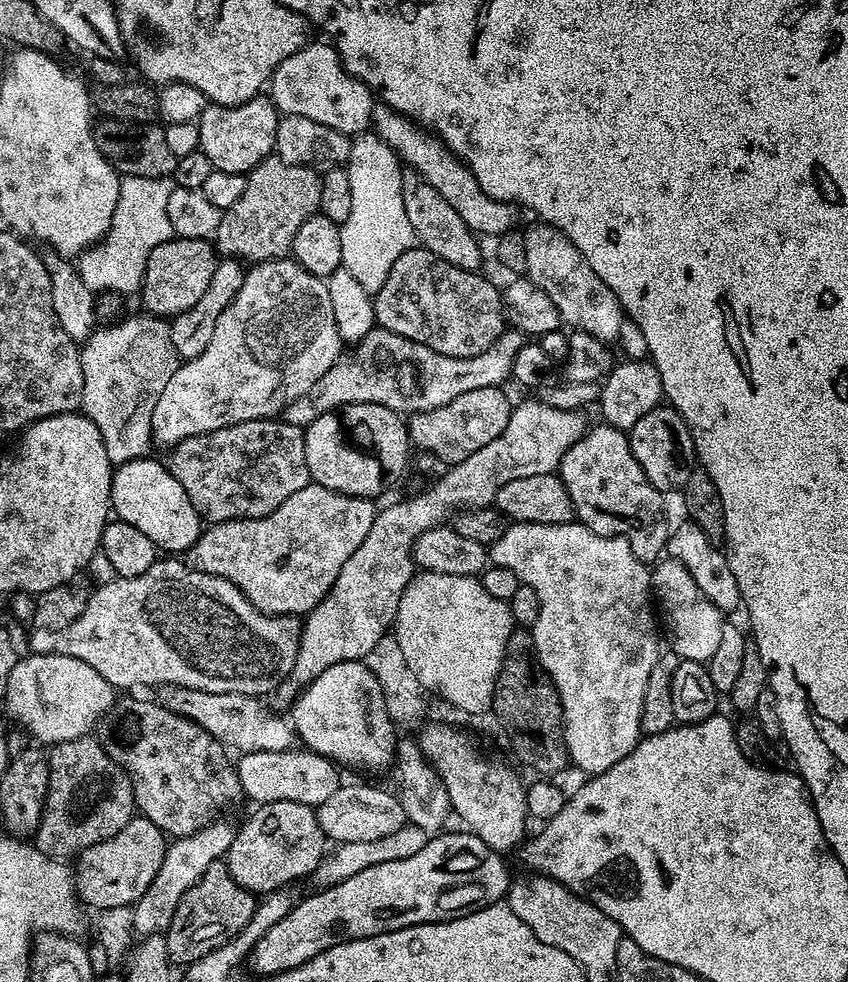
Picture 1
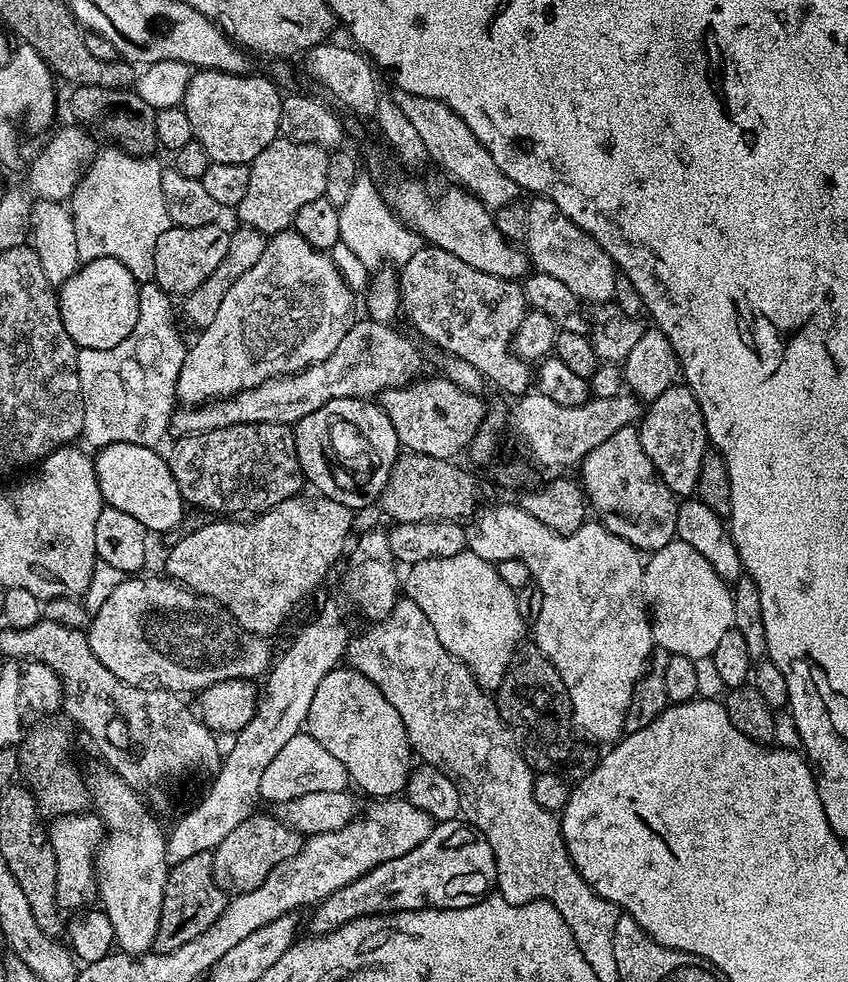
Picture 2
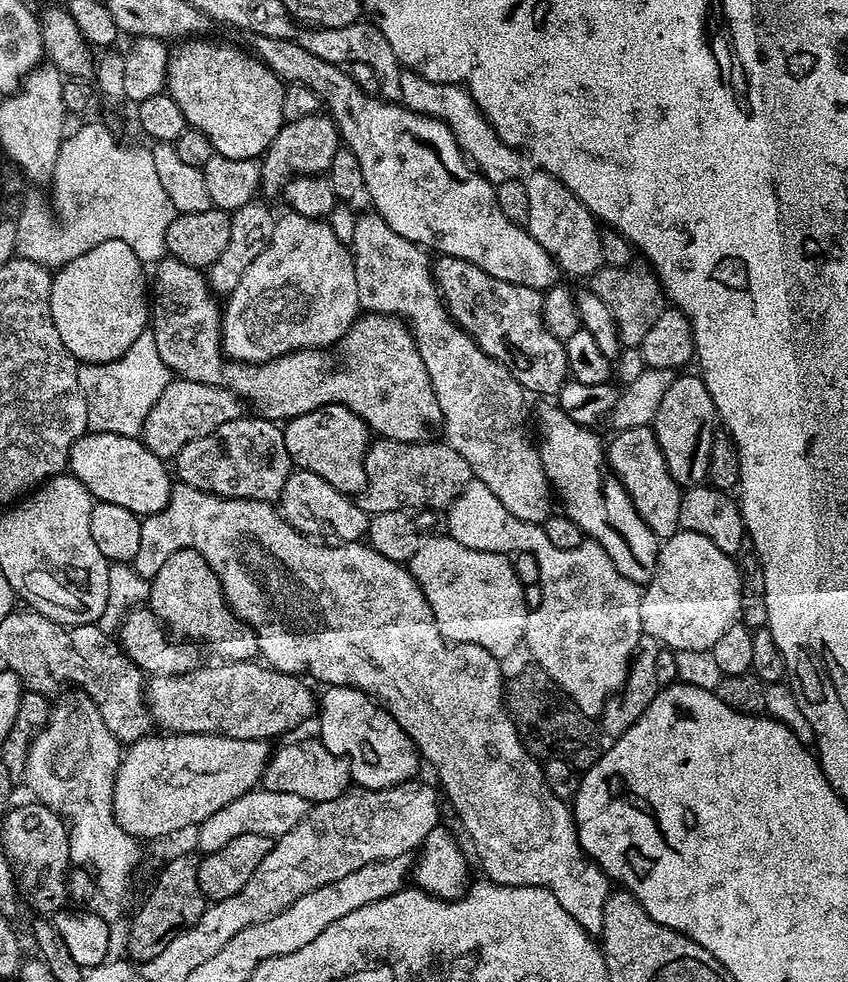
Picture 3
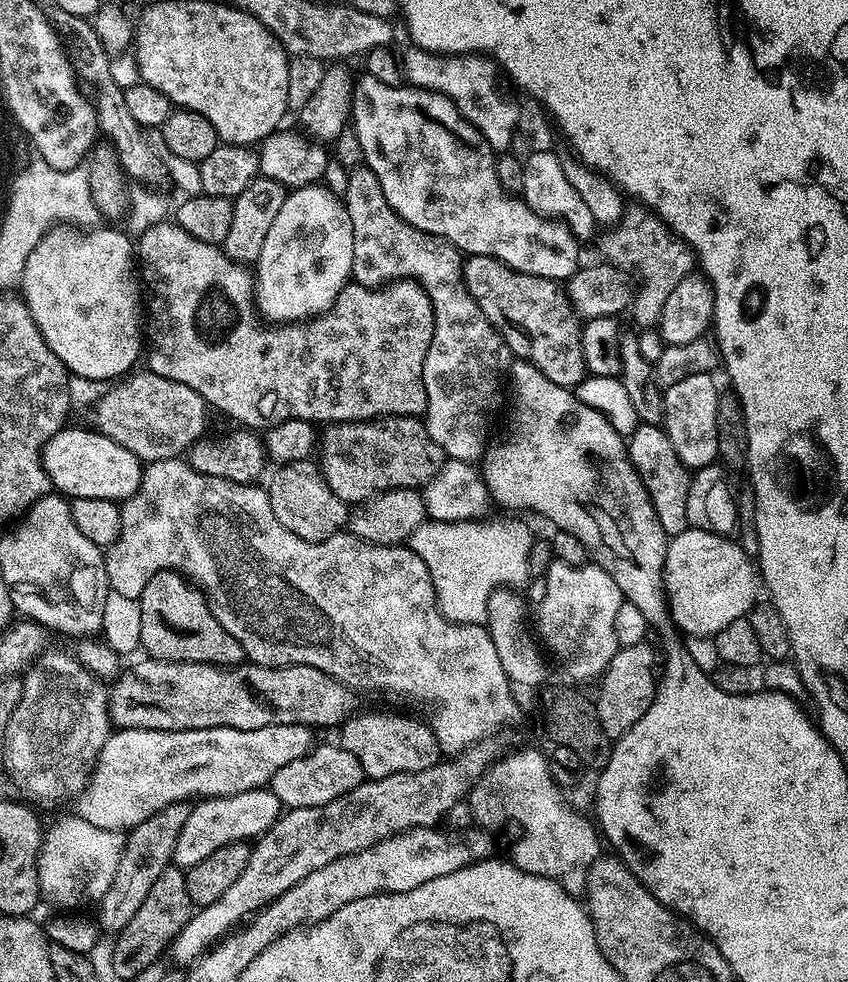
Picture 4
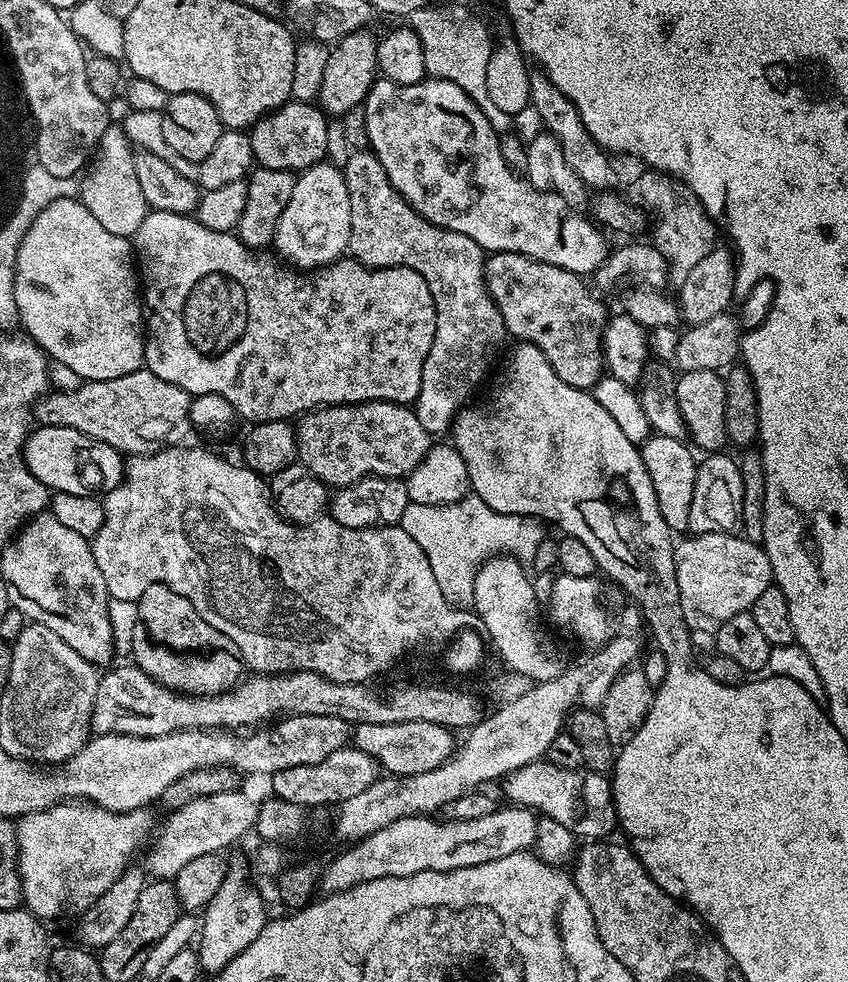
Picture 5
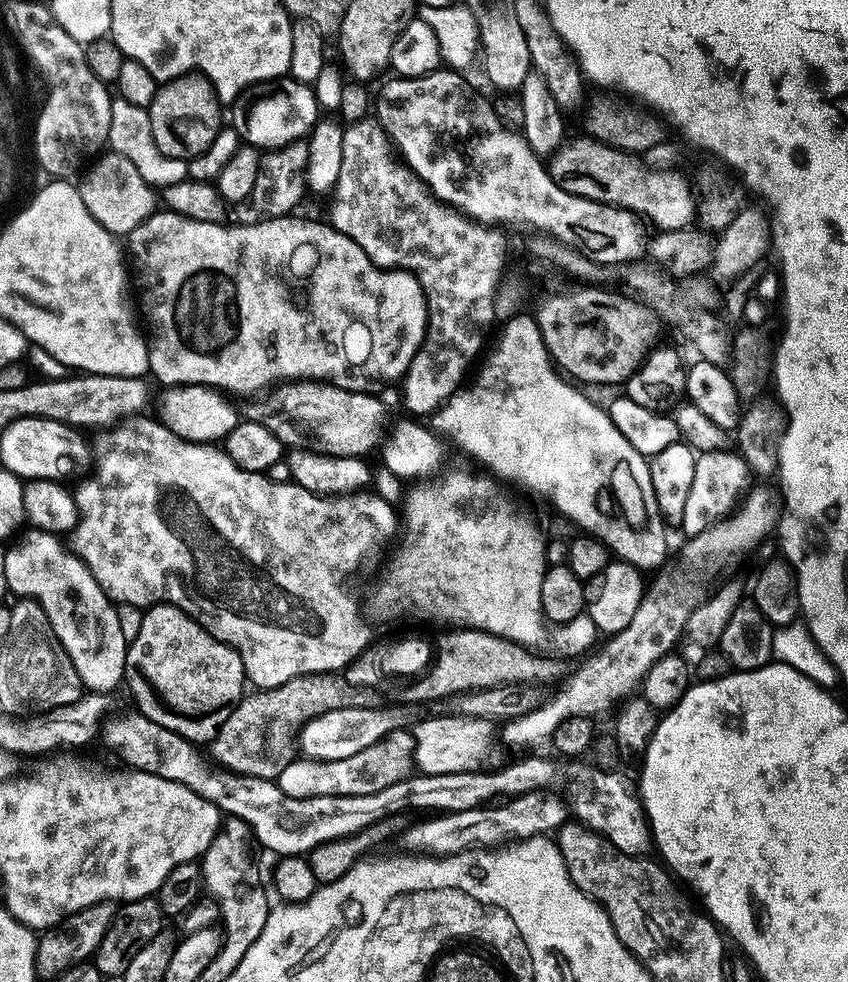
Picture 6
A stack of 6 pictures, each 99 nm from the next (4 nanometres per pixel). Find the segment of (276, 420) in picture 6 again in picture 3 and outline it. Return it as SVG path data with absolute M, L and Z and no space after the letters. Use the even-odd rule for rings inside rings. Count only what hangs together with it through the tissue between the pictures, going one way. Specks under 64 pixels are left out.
M376 438L368 445L364 456L366 486L359 493L359 506L366 513L377 516L390 510L404 512L411 510L447 509L467 484L474 479L472 467L446 442L436 444L432 440L422 442L398 442Z

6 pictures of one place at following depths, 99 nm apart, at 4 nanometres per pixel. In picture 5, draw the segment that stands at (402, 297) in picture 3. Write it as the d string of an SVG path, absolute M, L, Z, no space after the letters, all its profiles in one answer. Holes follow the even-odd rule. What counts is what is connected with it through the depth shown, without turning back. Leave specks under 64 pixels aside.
M371 150L353 151L342 171L350 198L348 247L351 255L365 268L412 268L428 283L436 307L436 333L430 346L430 354L426 354L426 362L422 366L422 384L414 401L414 411L418 422L422 422L428 433L447 433L456 413L471 401L468 399L483 382L500 343L503 342L504 336L506 337L502 314L484 284L486 253L478 246L478 242L474 242L474 238L466 238L466 234L439 228L437 224L419 216L400 196L390 182L382 162L378 162Z

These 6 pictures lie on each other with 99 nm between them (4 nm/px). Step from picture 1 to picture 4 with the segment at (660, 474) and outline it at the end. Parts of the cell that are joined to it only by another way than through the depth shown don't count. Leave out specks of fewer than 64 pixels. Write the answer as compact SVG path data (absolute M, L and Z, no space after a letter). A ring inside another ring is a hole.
M706 373L693 374L662 392L664 433L674 446L674 454L689 470L705 468L718 460L718 398L722 392L712 379Z

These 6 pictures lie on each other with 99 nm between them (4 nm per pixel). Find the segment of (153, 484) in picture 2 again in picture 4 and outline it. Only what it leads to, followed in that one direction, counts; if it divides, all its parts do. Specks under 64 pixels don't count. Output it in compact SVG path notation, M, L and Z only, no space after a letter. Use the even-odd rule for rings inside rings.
M65 426L44 447L44 469L57 493L77 500L78 498L102 498L123 502L140 489L144 477L142 461L130 454L126 446L118 446L99 430Z

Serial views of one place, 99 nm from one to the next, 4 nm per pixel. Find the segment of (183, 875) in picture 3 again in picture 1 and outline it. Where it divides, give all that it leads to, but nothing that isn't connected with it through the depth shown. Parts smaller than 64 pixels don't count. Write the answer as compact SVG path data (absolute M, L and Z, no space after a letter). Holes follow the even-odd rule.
M224 860L210 862L206 874L182 894L182 900L174 910L174 918L170 922L164 941L168 947L168 955L180 966L193 964L198 958L206 958L210 950L218 950L230 938L239 934L244 926L254 918L258 900L253 893L248 892L234 878L230 878L230 870Z

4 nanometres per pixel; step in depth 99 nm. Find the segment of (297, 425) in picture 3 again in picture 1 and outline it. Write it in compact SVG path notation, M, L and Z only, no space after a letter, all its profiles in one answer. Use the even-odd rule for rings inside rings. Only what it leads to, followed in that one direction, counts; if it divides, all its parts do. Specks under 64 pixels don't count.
M347 404L337 408L335 412L327 412L304 429L304 445L306 446L306 466L313 484L326 486L326 490L341 492L347 496L367 496L377 498L400 475L408 464L408 425L405 417L399 412L377 404Z

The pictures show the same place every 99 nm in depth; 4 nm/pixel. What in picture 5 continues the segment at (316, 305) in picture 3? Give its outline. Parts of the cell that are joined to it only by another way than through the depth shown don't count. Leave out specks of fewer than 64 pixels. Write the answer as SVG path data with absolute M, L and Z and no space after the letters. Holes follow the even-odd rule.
M330 160L318 161L297 175L290 202L276 223L275 251L297 269L314 270L341 259L349 251L349 238L350 198L344 173Z

